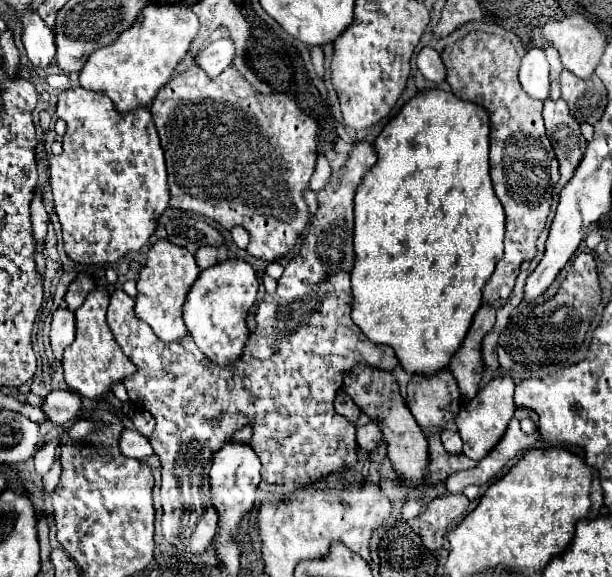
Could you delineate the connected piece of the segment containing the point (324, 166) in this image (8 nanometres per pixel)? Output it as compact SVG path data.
M318 156L318 162L316 162L316 170L314 170L314 174L312 174L312 180L310 180L310 190L314 190L314 192L318 192L328 180L330 180L330 174L332 174L332 170L330 170L330 164L328 164L328 160L324 158L324 156Z

